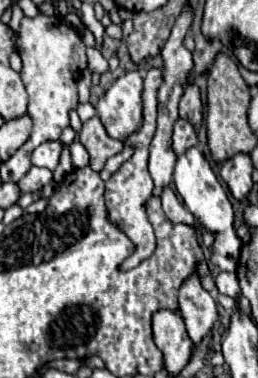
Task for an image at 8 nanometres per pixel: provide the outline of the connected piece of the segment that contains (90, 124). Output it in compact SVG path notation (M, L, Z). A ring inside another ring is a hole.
M92 116L88 122L84 122L82 132L78 134L78 138L80 138L80 142L86 146L86 150L90 154L90 168L96 170L96 172L100 172L104 168L104 162L110 156L124 150L124 144L120 140L112 140L106 134L106 130L104 130L98 116Z

